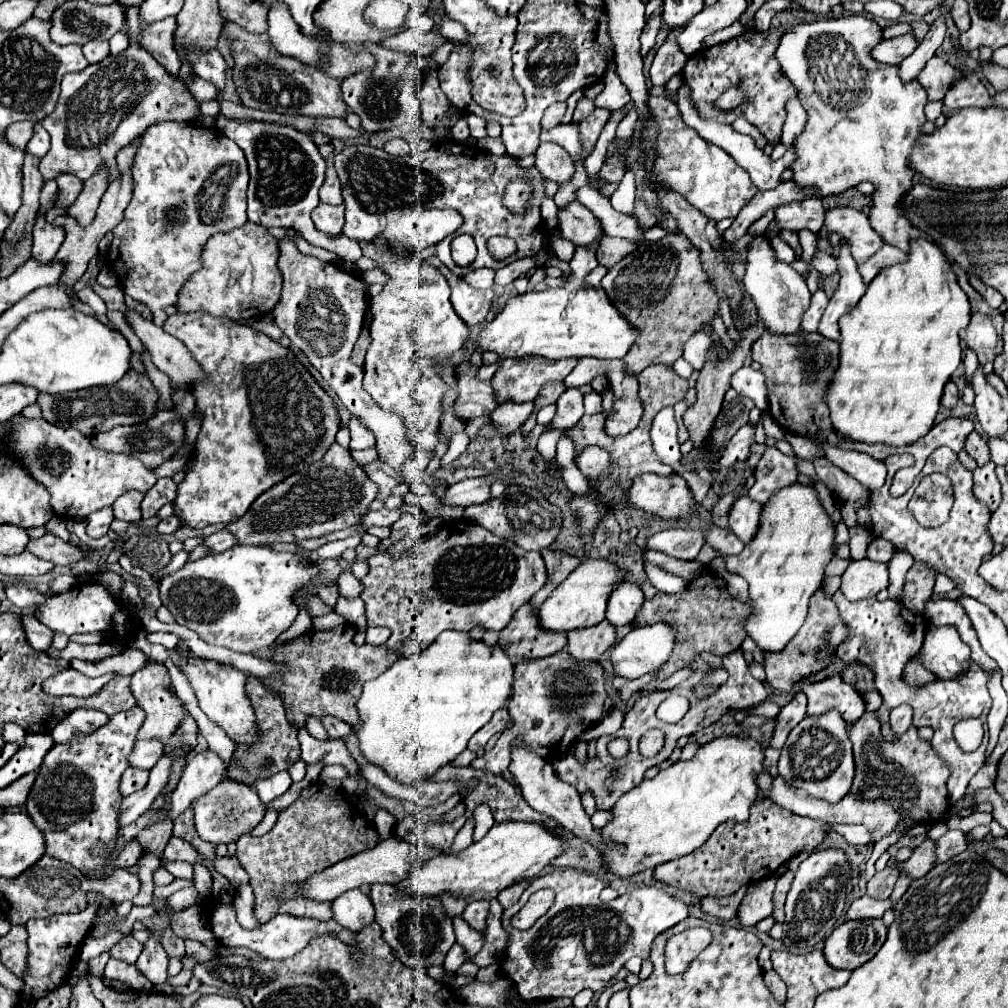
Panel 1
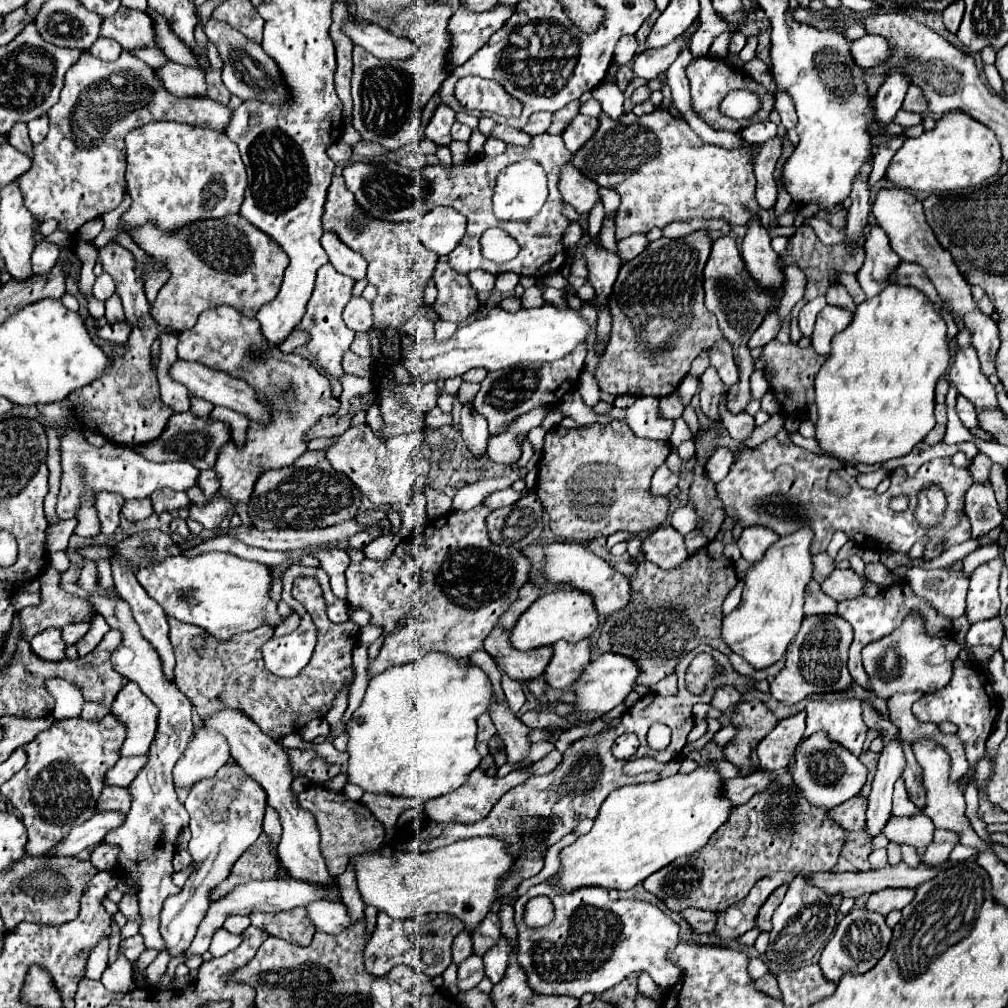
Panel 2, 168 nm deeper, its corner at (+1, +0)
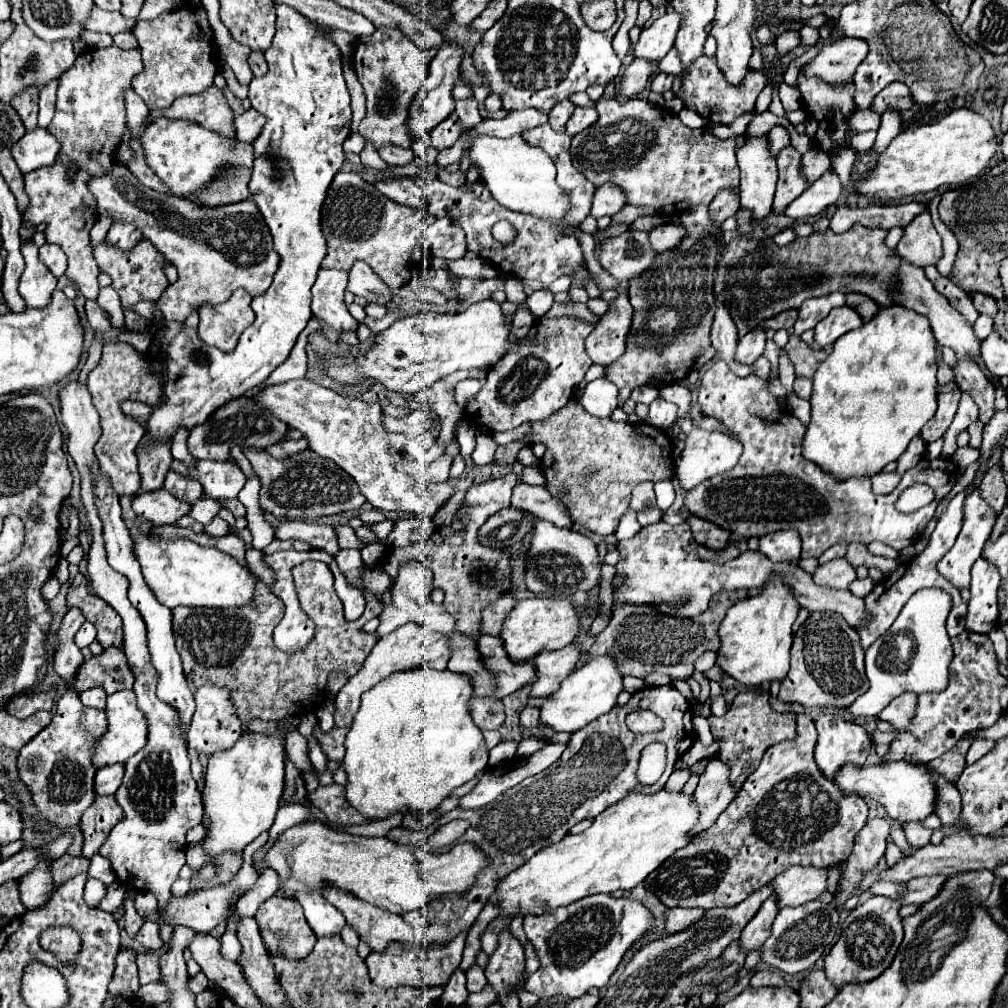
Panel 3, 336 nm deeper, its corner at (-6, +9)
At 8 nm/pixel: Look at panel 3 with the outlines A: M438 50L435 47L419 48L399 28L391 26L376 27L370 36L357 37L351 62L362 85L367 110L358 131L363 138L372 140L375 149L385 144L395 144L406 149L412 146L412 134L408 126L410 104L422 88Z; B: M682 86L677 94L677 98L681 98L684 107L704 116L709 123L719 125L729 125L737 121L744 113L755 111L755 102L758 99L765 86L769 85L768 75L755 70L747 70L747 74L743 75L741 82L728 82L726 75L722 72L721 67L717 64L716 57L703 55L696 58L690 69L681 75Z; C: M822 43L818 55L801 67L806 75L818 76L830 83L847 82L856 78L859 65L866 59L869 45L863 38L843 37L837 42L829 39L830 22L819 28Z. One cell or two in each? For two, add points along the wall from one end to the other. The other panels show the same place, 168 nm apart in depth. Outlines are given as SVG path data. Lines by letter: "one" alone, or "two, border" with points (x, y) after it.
A: one
B: one
C: one

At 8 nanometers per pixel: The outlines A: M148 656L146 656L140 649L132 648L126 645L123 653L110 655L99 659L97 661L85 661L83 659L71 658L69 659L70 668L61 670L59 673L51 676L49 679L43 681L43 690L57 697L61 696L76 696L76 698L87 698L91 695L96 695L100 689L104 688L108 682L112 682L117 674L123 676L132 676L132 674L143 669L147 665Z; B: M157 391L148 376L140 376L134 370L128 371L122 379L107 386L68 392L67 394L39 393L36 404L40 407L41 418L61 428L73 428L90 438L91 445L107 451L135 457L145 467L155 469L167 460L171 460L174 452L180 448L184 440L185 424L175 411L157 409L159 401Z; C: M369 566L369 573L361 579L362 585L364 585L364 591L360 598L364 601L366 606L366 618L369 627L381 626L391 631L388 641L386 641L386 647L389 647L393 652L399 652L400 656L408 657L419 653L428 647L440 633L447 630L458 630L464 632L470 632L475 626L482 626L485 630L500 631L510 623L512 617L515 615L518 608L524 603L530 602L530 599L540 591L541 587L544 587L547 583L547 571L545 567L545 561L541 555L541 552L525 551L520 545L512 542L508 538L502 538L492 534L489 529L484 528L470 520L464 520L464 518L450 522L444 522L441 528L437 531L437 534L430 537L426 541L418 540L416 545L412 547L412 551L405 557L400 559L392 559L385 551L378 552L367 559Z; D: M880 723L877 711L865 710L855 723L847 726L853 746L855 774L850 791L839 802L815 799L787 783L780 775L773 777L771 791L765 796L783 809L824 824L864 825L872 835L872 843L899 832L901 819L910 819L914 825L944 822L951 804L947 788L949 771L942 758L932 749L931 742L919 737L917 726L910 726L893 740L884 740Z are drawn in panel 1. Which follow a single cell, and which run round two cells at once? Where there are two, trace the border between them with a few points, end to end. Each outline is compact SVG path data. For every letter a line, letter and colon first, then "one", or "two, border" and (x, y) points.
A: two, border (70, 668), (73, 667), (90, 677), (96, 677), (110, 671), (116, 674)
B: two, border (157, 410), (141, 422), (120, 424), (109, 430), (99, 432), (90, 438)
C: one
D: one

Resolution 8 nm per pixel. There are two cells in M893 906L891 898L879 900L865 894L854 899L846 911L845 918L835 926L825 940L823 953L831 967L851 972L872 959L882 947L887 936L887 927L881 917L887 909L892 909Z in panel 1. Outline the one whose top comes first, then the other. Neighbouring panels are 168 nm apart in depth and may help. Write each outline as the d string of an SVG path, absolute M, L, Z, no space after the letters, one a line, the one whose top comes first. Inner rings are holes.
M865 894L854 899L851 902L844 921L853 921L860 919L881 918L887 909L892 909L894 906L891 898L879 900L869 897Z
M881 918L842 920L826 938L823 953L831 967L851 972L878 953L886 936Z

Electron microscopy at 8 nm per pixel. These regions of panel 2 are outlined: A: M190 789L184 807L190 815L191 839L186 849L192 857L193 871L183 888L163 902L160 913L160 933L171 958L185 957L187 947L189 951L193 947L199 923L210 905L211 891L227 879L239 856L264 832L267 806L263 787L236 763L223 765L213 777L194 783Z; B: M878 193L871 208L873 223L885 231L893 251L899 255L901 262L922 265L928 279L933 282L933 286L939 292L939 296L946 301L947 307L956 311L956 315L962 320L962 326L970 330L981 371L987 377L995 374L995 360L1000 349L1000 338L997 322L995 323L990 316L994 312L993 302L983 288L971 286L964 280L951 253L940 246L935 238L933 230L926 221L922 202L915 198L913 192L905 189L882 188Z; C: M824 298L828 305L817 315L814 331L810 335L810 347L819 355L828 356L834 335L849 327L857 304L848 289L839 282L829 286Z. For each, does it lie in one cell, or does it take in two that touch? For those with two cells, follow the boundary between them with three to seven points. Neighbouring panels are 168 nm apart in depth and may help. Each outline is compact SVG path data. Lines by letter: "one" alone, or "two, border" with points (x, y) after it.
A: one
B: two, border (972, 286), (972, 300), (981, 312), (989, 316)
C: two, border (828, 305), (841, 306), (853, 314)

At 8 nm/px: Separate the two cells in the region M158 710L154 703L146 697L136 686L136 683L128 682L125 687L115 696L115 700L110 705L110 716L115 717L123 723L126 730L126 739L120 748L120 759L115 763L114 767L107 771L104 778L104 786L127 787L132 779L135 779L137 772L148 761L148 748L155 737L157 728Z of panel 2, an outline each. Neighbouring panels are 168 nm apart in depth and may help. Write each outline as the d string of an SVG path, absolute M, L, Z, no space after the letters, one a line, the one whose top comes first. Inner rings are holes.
M126 683L110 705L110 716L123 723L126 730L126 739L123 740L123 745L119 751L120 757L148 755L148 748L150 748L156 733L157 715L157 707L139 690L136 683Z
M148 755L136 757L120 757L114 767L107 771L104 786L127 787L137 772L148 761Z

